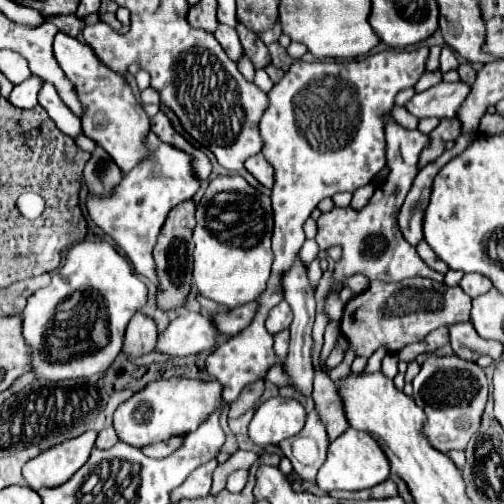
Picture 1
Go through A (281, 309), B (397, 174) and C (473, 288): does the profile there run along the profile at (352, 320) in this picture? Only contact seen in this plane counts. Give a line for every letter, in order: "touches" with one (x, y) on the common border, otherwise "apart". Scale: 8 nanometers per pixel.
A: apart
B: touches (405, 278)
C: touches (465, 292)

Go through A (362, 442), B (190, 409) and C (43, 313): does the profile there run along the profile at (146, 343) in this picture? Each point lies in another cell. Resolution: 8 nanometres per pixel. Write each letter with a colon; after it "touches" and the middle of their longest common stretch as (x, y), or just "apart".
A: apart
B: apart
C: touches (125, 330)

